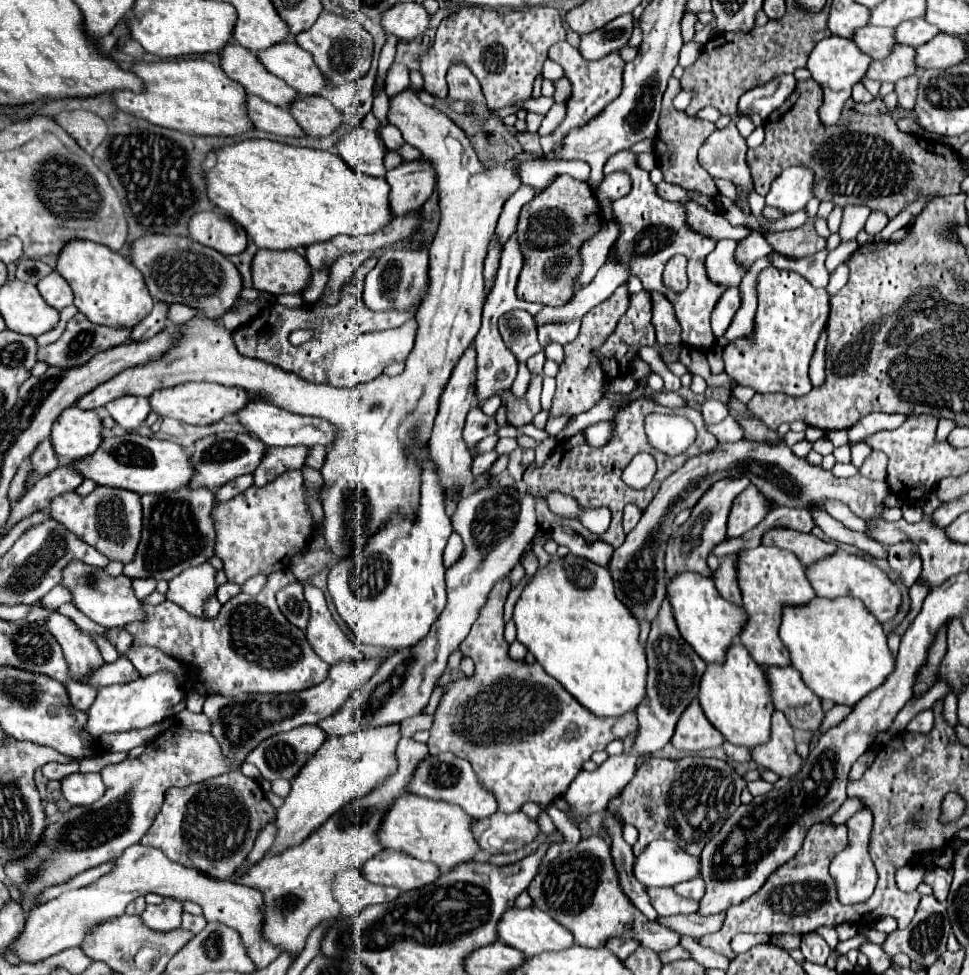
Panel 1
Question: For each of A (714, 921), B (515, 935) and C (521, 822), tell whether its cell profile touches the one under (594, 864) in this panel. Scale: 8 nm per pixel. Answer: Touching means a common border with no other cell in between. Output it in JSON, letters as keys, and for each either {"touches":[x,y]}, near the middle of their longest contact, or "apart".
{"A":{"touches":[668,927]},"B":{"touches":[556,920]},"C":"apart"}

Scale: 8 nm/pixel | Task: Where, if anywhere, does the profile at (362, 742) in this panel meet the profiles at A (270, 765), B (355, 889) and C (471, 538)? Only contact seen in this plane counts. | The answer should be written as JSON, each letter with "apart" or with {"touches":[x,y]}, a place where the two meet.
{"A":{"touches":[308,759]},"B":"apart","C":{"touches":[363,730]}}

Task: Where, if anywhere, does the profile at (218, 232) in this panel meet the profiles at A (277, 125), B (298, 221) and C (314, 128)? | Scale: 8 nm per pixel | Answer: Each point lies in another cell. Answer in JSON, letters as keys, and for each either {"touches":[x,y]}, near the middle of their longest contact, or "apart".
{"A":"apart","B":{"touches":[233,221]},"C":"apart"}

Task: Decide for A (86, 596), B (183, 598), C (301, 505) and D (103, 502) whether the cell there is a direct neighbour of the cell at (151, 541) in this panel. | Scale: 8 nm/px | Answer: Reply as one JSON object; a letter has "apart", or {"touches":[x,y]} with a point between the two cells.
{"A":{"touches":[128,577]},"B":{"touches":[186,569]},"C":{"touches":[214,530]},"D":{"touches":[140,530]}}

